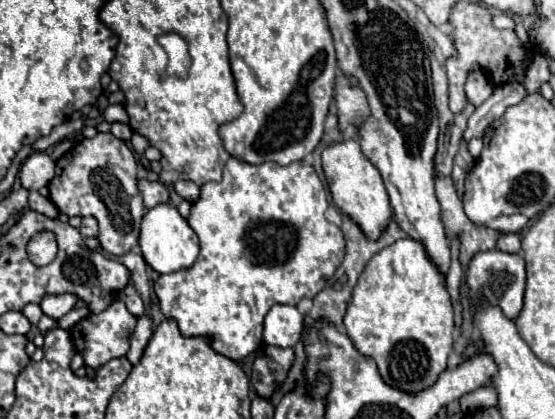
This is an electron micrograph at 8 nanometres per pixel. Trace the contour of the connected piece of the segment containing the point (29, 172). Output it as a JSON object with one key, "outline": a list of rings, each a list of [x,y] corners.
{"outline":[[[35,151],[21,165],[19,179],[25,189],[41,189],[49,185],[53,175],[55,175],[55,161],[47,153]]]}

